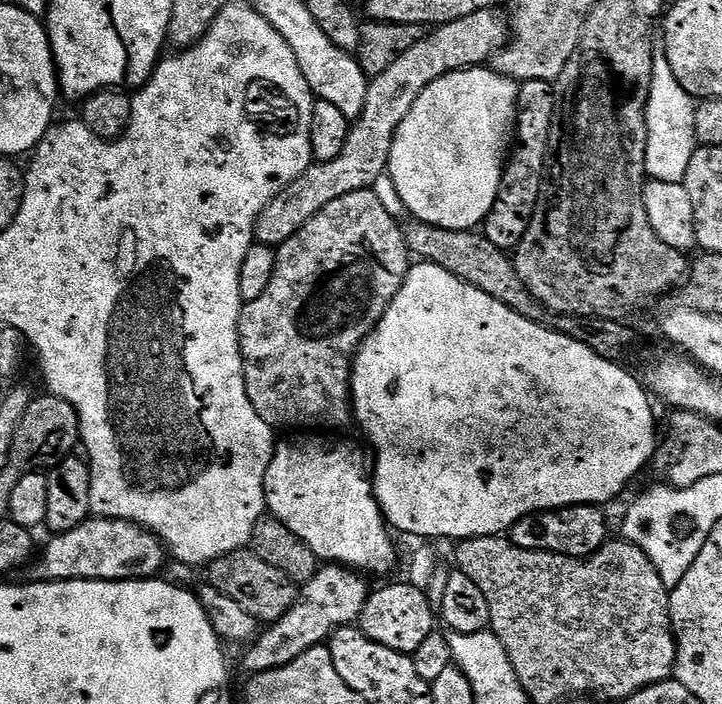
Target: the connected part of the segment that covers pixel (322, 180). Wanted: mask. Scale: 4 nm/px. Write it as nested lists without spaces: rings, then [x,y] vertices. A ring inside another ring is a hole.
[[[493,9],[475,11],[474,14],[466,15],[464,18],[456,19],[452,23],[446,23],[429,31],[422,39],[414,44],[401,58],[390,64],[389,69],[382,74],[373,77],[369,81],[363,110],[356,120],[349,125],[349,130],[342,151],[330,162],[314,162],[305,168],[300,176],[296,176],[294,182],[282,190],[262,210],[256,220],[254,240],[257,244],[264,244],[273,250],[284,244],[285,240],[292,237],[297,229],[313,217],[322,207],[329,205],[335,198],[343,194],[353,193],[354,190],[372,188],[376,180],[387,171],[389,152],[393,146],[393,138],[400,128],[401,122],[413,108],[414,102],[420,96],[422,89],[432,84],[438,77],[447,76],[454,71],[463,71],[466,68],[479,67],[487,63],[499,48],[507,43],[510,28],[507,19],[500,16],[501,13]]]

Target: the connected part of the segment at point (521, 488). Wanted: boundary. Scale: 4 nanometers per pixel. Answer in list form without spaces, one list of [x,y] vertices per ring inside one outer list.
[[[427,262],[413,263],[398,294],[390,302],[375,329],[360,344],[356,359],[352,362],[352,411],[355,423],[364,427],[364,432],[376,451],[374,487],[376,501],[380,504],[385,521],[397,533],[400,531],[408,536],[429,536],[432,540],[452,539],[452,542],[459,542],[475,536],[499,536],[507,533],[523,516],[529,516],[532,512],[551,512],[558,508],[572,508],[576,504],[604,506],[607,500],[614,499],[647,464],[649,467],[653,463],[658,451],[656,416],[652,413],[653,401],[643,383],[637,377],[635,380],[620,366],[617,361],[599,356],[574,338],[519,316],[502,302],[490,298],[490,294],[482,294],[482,290],[442,270],[442,266]]]

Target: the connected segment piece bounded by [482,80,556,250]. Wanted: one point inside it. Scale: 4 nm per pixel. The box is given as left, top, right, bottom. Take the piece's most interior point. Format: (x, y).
(509, 217)

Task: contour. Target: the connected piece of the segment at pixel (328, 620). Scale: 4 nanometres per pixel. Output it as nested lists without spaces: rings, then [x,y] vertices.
[[[329,563],[317,567],[314,578],[306,582],[297,591],[296,601],[290,606],[282,618],[267,625],[243,649],[245,673],[269,672],[275,668],[294,662],[311,648],[323,645],[329,636],[336,633],[337,628],[355,625],[362,614],[362,606],[366,606],[370,595],[370,587],[359,571],[345,568],[343,564]]]

